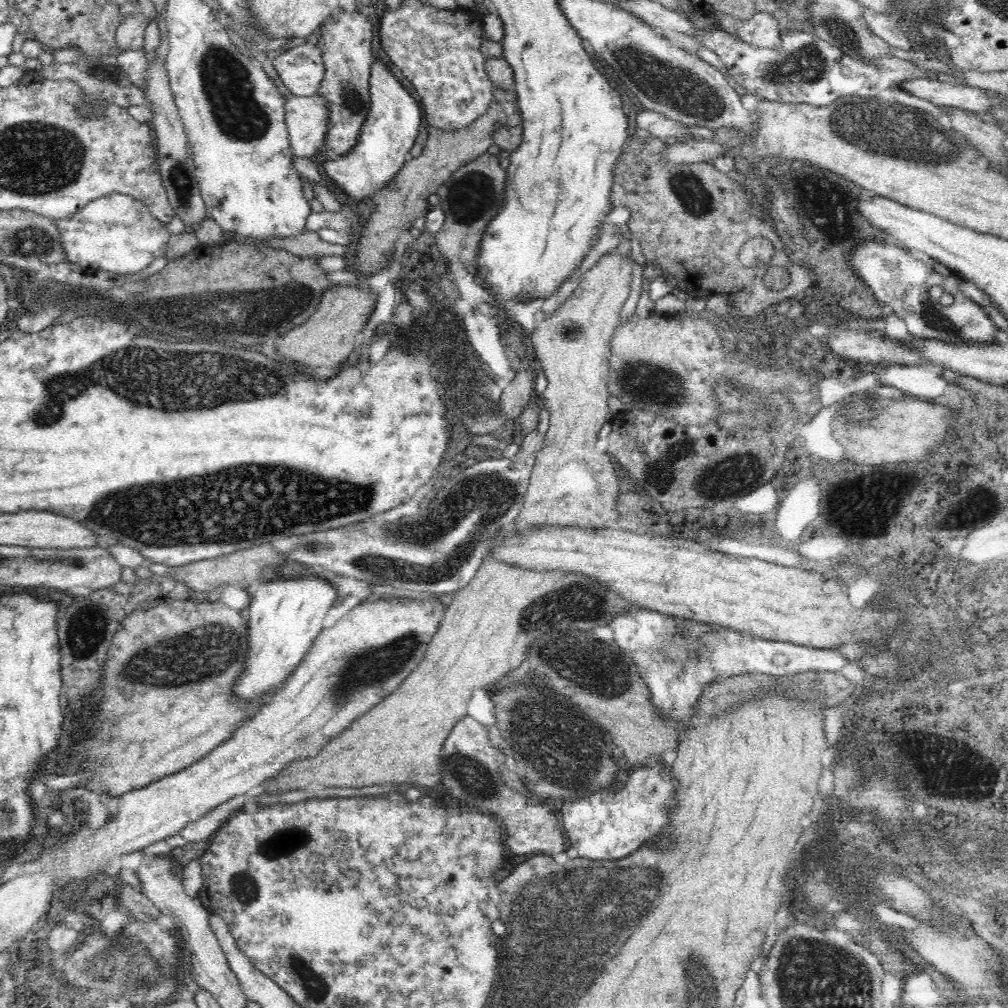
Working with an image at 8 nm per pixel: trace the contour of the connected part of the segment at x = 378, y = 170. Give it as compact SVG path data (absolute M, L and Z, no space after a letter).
M375 60L372 66L369 93L371 107L361 126L356 144L346 154L323 164L324 172L330 176L334 186L346 196L350 196L352 202L359 203L362 203L364 198L372 198L378 188L384 188L398 174L409 158L408 154L422 124L420 104L379 60Z

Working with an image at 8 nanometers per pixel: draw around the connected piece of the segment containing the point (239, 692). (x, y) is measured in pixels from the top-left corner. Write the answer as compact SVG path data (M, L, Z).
M294 576L294 578L284 578L284 580L272 580L272 582L262 582L257 588L255 596L251 598L251 604L248 615L248 644L249 651L242 674L233 684L234 695L238 701L248 701L252 703L261 697L274 697L279 687L286 682L287 678L298 668L302 658L314 640L318 638L319 632L322 632L324 626L322 623L328 614L330 607L338 602L336 590L316 576Z

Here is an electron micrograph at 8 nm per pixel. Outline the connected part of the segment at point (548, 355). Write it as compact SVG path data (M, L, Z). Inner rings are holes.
M610 251L600 257L600 260L581 274L580 283L573 293L551 315L538 311L536 329L530 334L528 344L532 357L543 368L548 381L543 397L549 413L549 430L545 437L544 447L536 456L535 466L530 478L524 506L518 516L519 536L528 530L528 526L582 526L582 528L604 528L610 520L610 526L625 525L617 509L618 476L612 468L612 455L608 452L598 452L596 444L599 432L606 423L608 416L608 369L611 354L611 340L620 325L622 306L626 304L632 288L632 268L634 264L622 256L620 252Z

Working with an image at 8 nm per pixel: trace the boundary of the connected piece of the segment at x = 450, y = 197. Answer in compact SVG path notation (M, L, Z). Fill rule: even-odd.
M482 153L478 158L464 163L450 178L437 188L438 206L445 214L444 226L436 235L436 244L447 264L461 261L469 276L477 274L477 254L484 229L504 206L506 171L500 167L499 155Z

